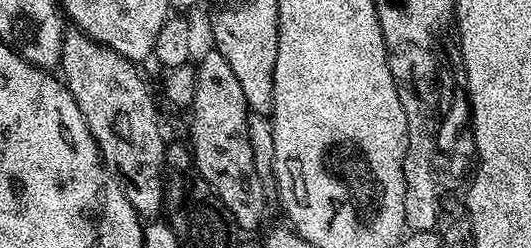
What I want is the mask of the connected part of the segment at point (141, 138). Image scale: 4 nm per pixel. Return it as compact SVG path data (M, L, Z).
M77 30L67 31L62 43L61 79L72 94L76 106L80 106L80 114L84 114L84 122L90 127L90 133L98 144L102 163L125 188L128 202L132 202L139 217L158 218L163 215L166 203L164 173L168 168L168 140L162 137L158 108L154 105L154 100L150 97L150 88L142 81L138 68L139 65L135 61L116 54L103 44L98 44L90 35Z

